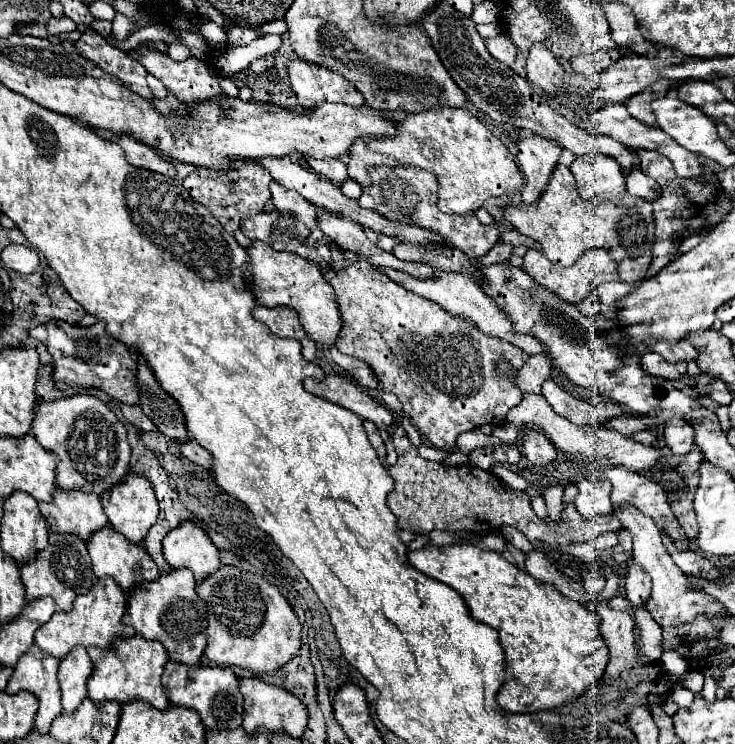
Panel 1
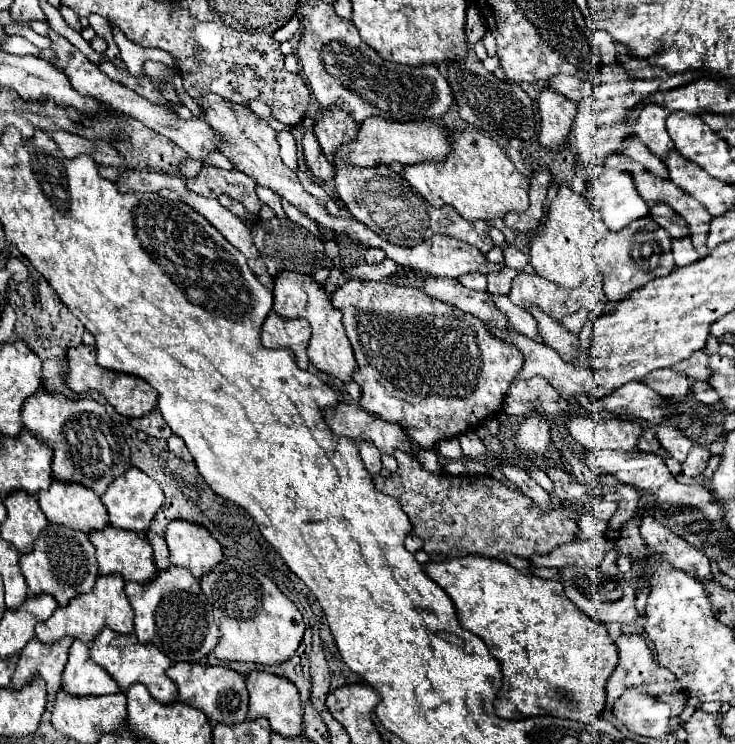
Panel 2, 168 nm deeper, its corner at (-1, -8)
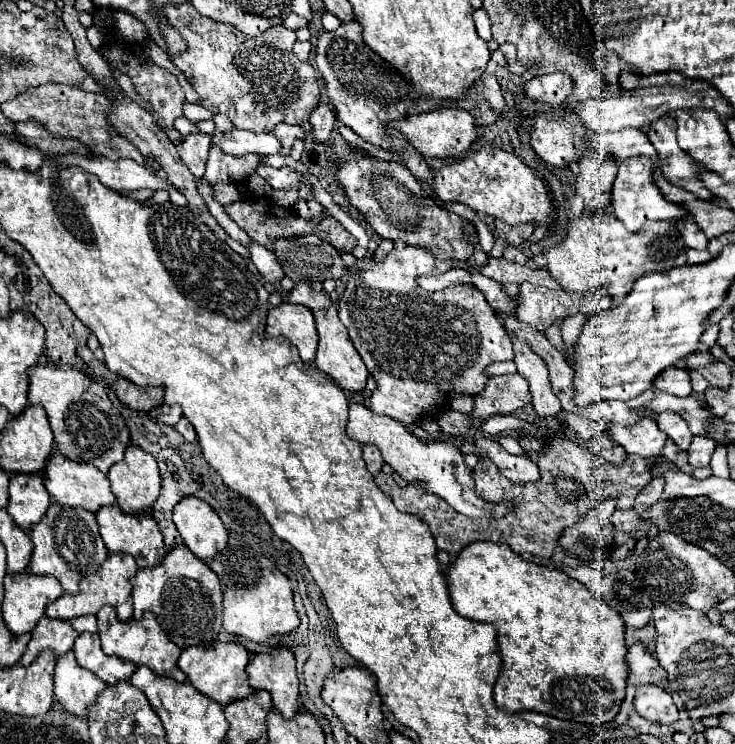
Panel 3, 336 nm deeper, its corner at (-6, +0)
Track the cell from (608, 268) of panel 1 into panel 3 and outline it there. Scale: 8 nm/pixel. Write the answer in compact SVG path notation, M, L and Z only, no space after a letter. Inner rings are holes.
M519 284L517 316L521 322L543 334L557 320L583 312L583 298L585 296L575 292L551 292L543 286Z

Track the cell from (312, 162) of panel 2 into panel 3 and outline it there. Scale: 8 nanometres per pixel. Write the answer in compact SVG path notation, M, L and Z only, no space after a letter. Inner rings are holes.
M321 102L321 104L315 108L315 112L311 112L309 122L313 124L313 138L325 142L325 140L329 138L331 130L335 128L337 116L335 116L335 112L333 112L333 108L331 108L329 104Z

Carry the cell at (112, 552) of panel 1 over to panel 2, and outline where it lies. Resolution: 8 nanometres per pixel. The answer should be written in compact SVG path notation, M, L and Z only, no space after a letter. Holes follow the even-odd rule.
M106 526L100 532L92 532L88 534L90 542L96 548L96 562L98 562L98 574L106 576L106 574L120 574L126 582L134 580L134 582L150 582L154 580L154 576L158 574L156 566L154 566L154 554L152 548L146 540L146 536L140 536L136 532L128 532L122 528L114 528L114 526Z

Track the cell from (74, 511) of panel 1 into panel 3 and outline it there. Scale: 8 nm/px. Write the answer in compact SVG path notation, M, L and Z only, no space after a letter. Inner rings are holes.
M53 452L49 462L47 462L47 466L45 466L45 488L51 494L53 502L67 504L67 506L89 508L91 512L97 512L101 506L117 504L117 498L111 492L109 480L107 480L107 476L103 472L99 472L91 464L69 460L63 454L59 454L59 452Z

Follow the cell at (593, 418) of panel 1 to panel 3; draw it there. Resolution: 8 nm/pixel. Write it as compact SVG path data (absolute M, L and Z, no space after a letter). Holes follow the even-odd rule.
M641 418L635 426L611 426L609 434L627 454L637 454L641 458L659 456L667 442L667 436L659 430L653 418Z

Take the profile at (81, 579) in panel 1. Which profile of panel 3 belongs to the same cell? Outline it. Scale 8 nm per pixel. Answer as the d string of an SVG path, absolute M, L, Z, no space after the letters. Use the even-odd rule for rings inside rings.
M53 502L41 522L31 526L31 540L35 544L29 570L33 574L49 574L55 576L67 594L79 592L79 580L83 576L93 574L109 556L105 548L95 514L85 508L69 508Z

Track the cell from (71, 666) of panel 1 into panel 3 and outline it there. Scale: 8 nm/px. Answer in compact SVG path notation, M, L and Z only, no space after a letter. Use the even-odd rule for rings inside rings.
M81 634L75 640L75 656L77 662L97 674L105 684L117 684L121 680L129 680L135 672L135 664L127 664L127 660L121 660L117 656L107 656L101 650L101 642L97 634Z

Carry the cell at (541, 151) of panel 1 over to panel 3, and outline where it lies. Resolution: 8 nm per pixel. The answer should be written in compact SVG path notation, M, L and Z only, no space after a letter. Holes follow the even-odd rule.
M497 220L495 222L495 230L497 230L497 236L503 238L509 246L519 246L519 244L523 244L523 242L529 240L529 236L533 234L535 228L529 226L529 224L519 224L515 228L507 228L501 220Z

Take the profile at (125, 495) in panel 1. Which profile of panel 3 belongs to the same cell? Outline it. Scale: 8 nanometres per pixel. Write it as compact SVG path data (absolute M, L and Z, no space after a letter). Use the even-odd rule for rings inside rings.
M133 444L127 446L125 458L109 468L107 478L119 508L127 514L149 512L161 490L157 460Z

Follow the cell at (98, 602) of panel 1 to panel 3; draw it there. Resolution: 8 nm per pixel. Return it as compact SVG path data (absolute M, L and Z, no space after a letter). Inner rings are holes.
M111 552L109 558L103 562L103 566L99 566L99 570L91 576L85 576L81 580L81 590L79 594L71 596L71 594L63 594L59 596L59 600L51 602L45 610L45 614L49 618L59 618L59 620L71 620L77 616L85 616L85 614L97 614L101 606L109 604L117 610L119 620L127 620L133 616L133 600L131 600L131 578L135 578L139 566L135 562L135 558L131 554L123 554L123 552Z

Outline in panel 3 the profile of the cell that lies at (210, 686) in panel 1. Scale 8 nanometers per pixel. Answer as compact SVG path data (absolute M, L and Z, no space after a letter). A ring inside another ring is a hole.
M213 642L207 646L191 646L183 650L177 664L201 694L217 700L221 706L227 706L231 700L245 698L253 692L253 688L249 686L249 676L245 672L249 658L251 652L241 642Z

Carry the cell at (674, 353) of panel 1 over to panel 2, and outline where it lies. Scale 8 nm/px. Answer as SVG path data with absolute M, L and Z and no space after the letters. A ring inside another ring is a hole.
M698 350L694 356L690 356L690 360L684 360L676 366L680 372L684 372L690 380L708 380L710 378L710 362L708 362L708 354L704 350Z

